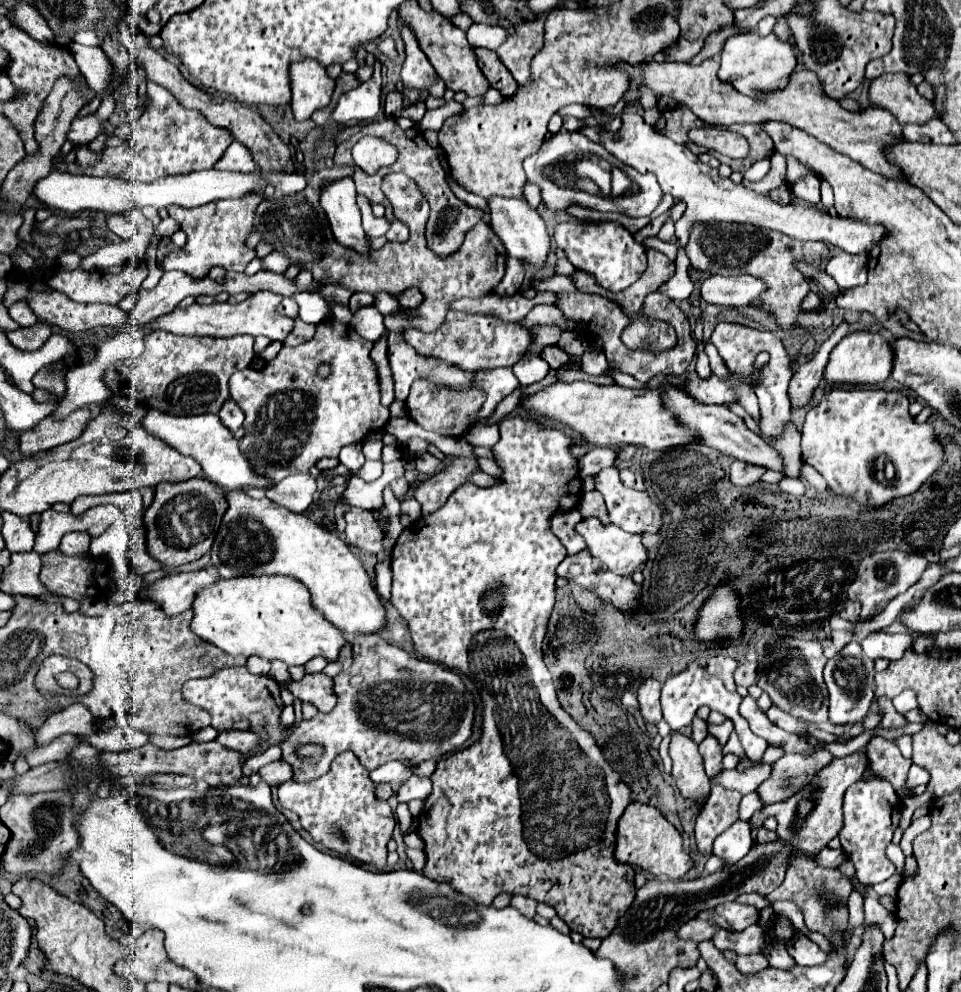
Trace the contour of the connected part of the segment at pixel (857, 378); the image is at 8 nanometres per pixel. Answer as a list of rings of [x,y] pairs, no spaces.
[[[856,330],[844,336],[840,344],[832,350],[824,380],[828,382],[828,392],[836,382],[850,382],[850,384],[868,384],[878,386],[882,384],[892,372],[892,342],[880,334],[880,330]]]

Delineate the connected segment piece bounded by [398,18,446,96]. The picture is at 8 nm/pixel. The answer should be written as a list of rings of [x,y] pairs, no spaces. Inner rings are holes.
[[[398,18],[398,26],[400,26],[400,36],[406,44],[406,60],[402,64],[402,80],[406,88],[420,88],[420,90],[428,90],[428,94],[434,96],[442,96],[446,90],[446,84],[436,76],[430,60],[424,56],[424,52],[420,52],[420,44],[412,32],[412,28],[408,28],[408,24],[402,24],[402,20]]]

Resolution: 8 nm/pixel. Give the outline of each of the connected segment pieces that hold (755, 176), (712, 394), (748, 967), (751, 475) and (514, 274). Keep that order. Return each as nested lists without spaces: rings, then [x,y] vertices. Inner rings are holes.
[[[764,158],[764,160],[756,162],[756,164],[752,164],[750,170],[744,172],[744,178],[746,180],[752,180],[752,182],[758,182],[758,180],[762,180],[768,174],[768,170],[770,170],[770,160]]]
[[[686,372],[678,388],[688,396],[696,398],[696,402],[704,402],[704,404],[724,406],[724,404],[738,402],[734,388],[728,382],[722,382],[716,374],[712,374],[710,378],[700,378],[696,372]]]
[[[750,954],[750,956],[738,956],[736,958],[736,968],[740,972],[746,972],[746,974],[760,972],[760,968],[764,968],[764,966],[768,966],[768,960],[764,954]]]
[[[740,460],[732,462],[730,468],[730,480],[734,486],[752,486],[754,482],[760,480],[760,476],[766,472],[766,468],[754,466],[754,464],[744,464]]]
[[[508,258],[506,262],[506,274],[500,280],[500,284],[496,288],[492,288],[492,294],[496,296],[512,296],[520,290],[524,280],[524,260],[516,260],[516,258]]]

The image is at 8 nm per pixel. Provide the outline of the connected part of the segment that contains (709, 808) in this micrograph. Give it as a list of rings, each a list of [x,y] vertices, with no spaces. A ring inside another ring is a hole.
[[[712,784],[712,792],[706,800],[706,806],[696,820],[696,840],[700,854],[710,854],[714,838],[738,820],[740,800],[740,792],[726,790],[720,784]]]

